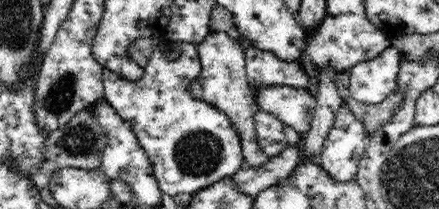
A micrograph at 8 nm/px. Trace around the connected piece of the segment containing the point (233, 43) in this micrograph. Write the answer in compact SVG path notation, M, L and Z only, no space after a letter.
M219 31L219 33L207 34L205 40L196 45L196 49L201 60L201 74L190 84L190 93L229 115L233 127L236 127L237 134L240 135L244 160L248 162L249 167L264 164L269 158L261 152L256 141L253 99L247 84L246 56L242 43L237 37Z

